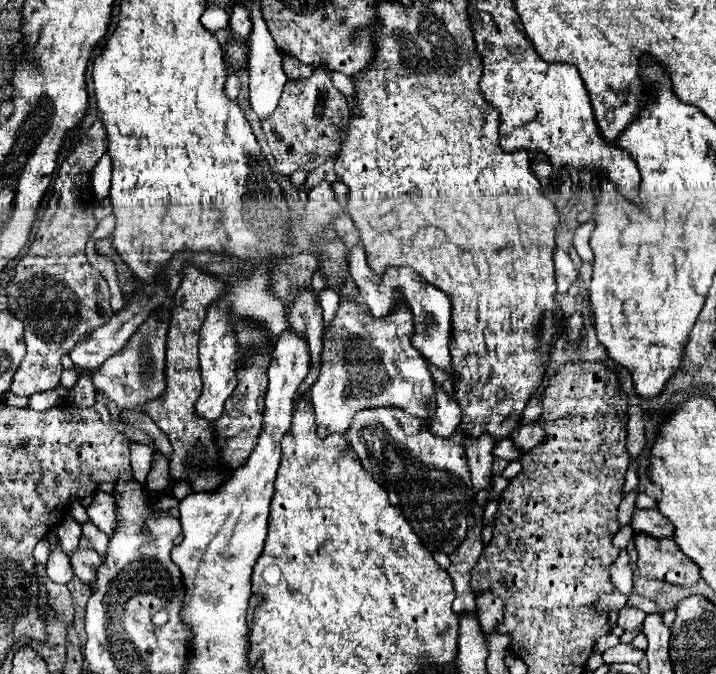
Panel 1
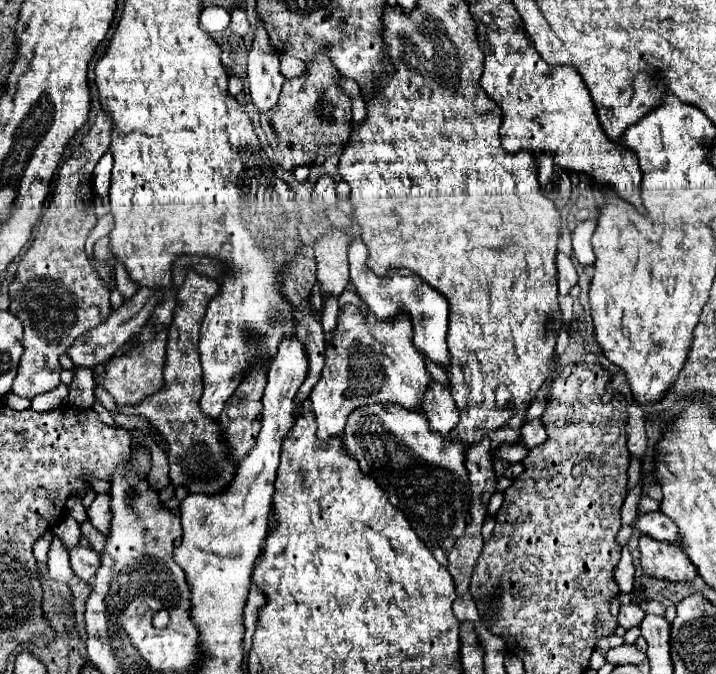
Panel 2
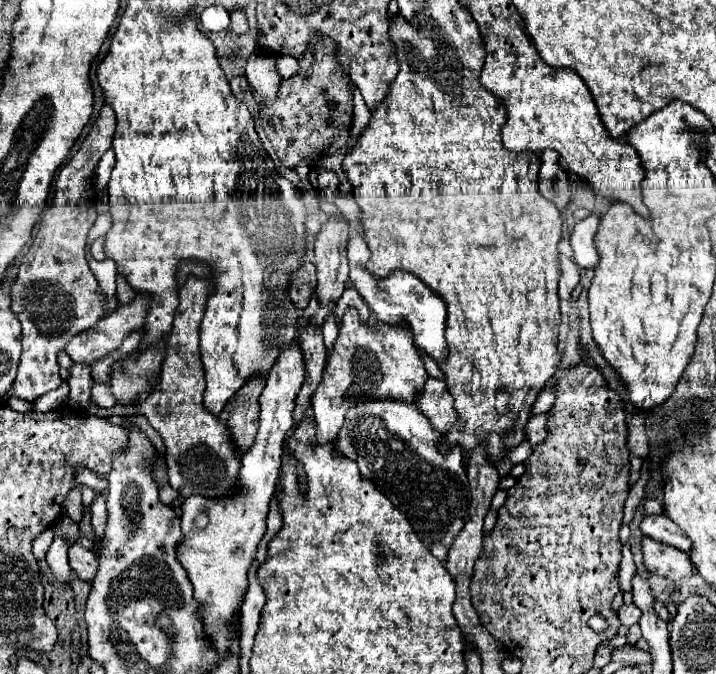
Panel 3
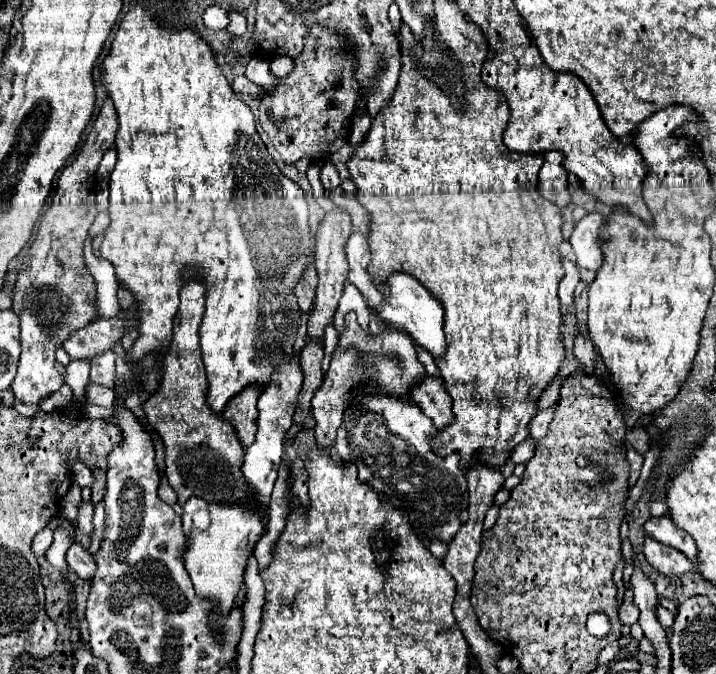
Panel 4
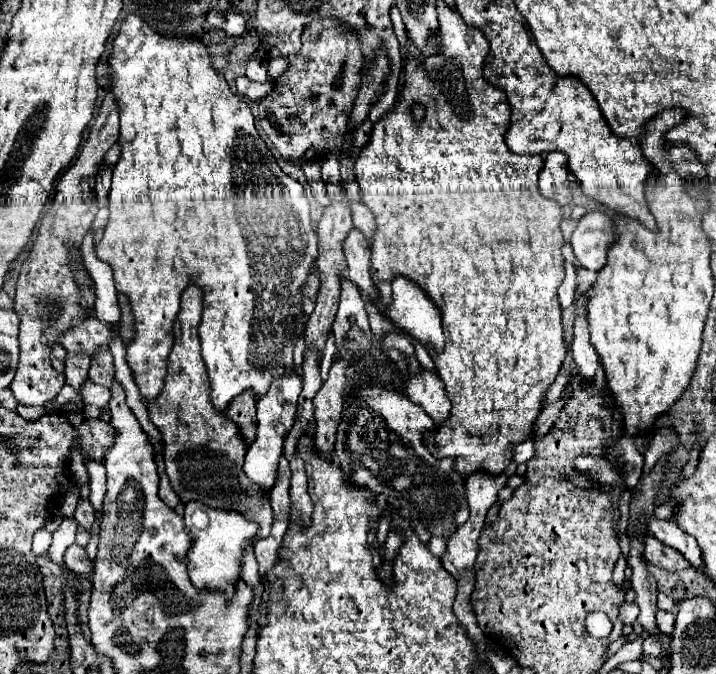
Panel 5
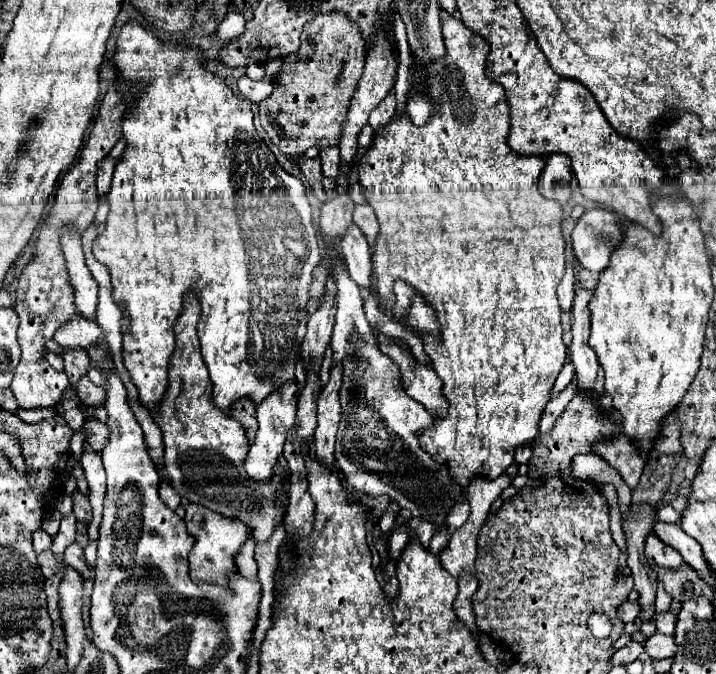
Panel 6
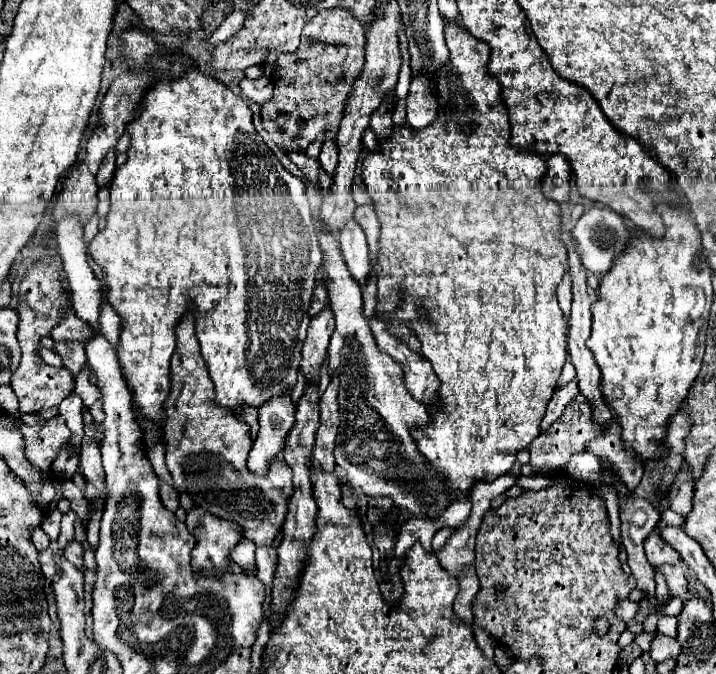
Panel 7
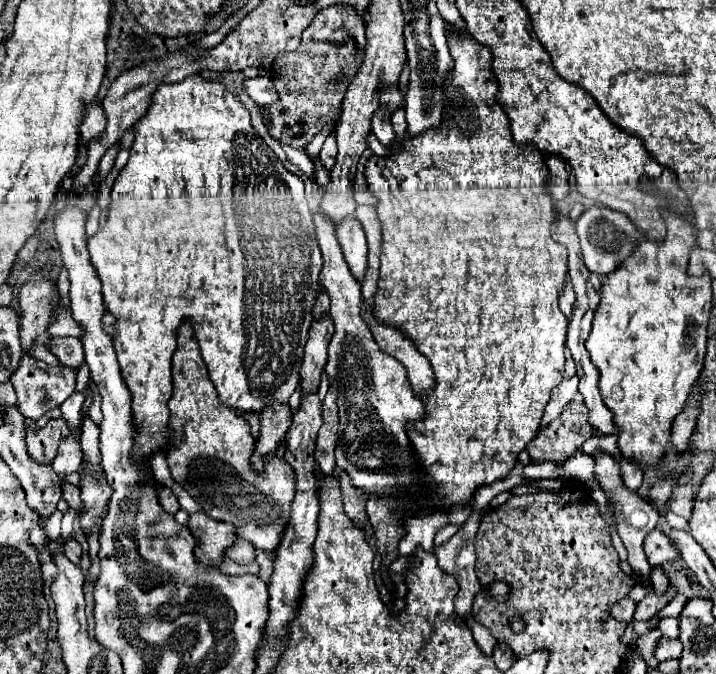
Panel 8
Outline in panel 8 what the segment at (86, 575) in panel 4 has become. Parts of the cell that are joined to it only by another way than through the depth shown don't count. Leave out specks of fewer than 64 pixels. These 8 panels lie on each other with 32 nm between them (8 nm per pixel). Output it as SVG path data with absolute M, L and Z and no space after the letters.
M70 538L70 540L66 540L64 542L64 546L62 546L62 550L64 550L64 556L72 562L72 564L80 564L80 556L82 556L82 546L74 540L74 538Z

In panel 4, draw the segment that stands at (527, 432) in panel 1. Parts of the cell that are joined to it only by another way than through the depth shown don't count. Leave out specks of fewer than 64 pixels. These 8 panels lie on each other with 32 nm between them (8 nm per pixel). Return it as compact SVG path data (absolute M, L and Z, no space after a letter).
M554 406L548 408L548 410L544 410L544 412L538 412L538 414L530 420L528 430L530 430L530 438L532 438L534 442L538 442L538 440L542 440L542 438L546 436L548 424L550 424L550 420L552 420L552 414L554 414Z

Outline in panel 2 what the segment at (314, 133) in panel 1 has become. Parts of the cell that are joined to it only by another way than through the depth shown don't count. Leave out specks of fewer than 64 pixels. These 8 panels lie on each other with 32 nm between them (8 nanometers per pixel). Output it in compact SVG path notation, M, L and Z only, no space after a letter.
M320 56L320 60L312 60L306 66L308 76L286 80L276 108L260 116L262 130L276 156L276 168L288 174L302 164L308 168L320 166L326 158L344 148L352 122L352 102L336 84L334 74L338 72L328 64L328 56Z

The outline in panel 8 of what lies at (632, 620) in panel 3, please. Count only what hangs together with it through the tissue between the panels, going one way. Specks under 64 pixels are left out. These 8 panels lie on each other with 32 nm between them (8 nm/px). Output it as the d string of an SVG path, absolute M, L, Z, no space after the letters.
M624 598L620 602L616 602L612 608L610 608L610 614L620 620L620 622L630 622L632 616L634 616L634 610L636 610L636 602L632 602L630 598Z

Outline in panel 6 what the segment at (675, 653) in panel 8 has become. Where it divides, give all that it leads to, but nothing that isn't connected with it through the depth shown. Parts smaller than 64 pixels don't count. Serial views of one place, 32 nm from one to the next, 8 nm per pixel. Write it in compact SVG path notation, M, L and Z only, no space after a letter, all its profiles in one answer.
M654 632L646 642L644 642L644 652L650 656L650 658L672 658L674 652L676 652L676 646L674 646L674 638L672 636L666 636L662 632Z

